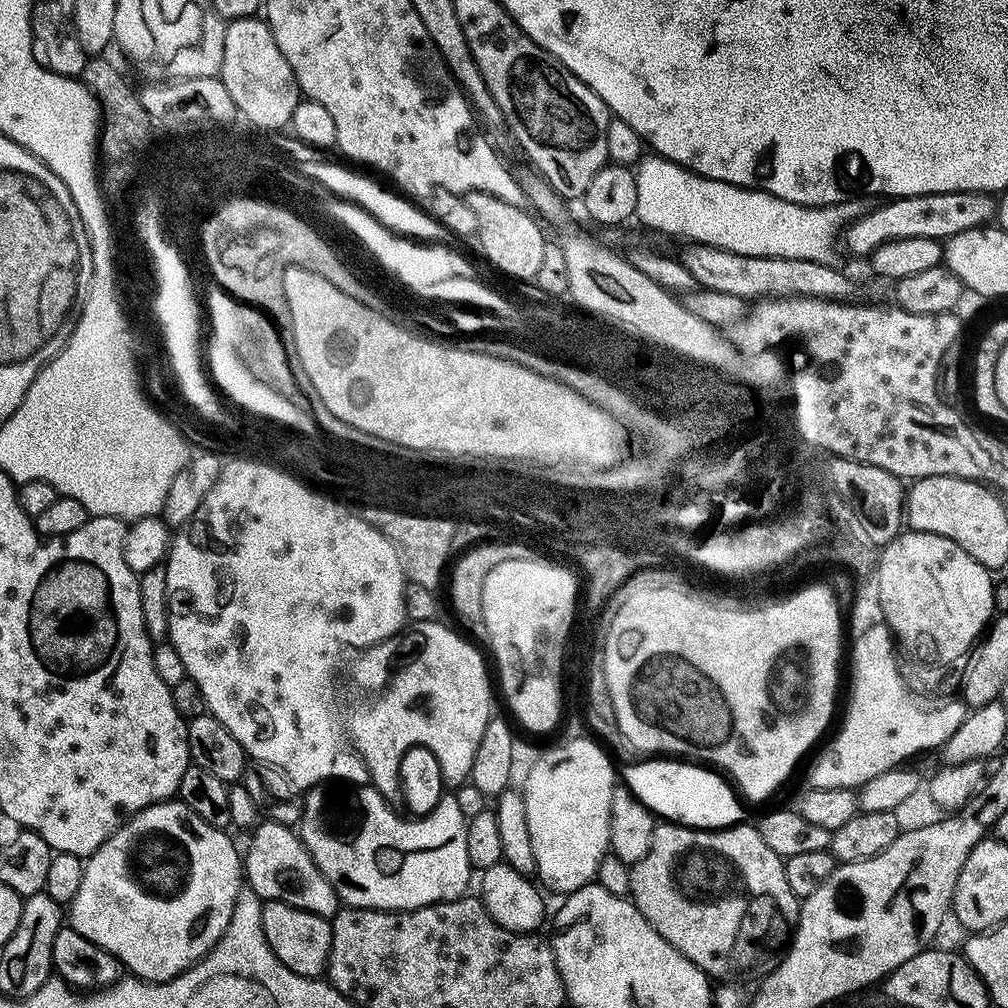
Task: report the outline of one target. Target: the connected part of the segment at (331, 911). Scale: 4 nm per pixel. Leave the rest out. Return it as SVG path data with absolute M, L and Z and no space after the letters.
M265 819L255 825L252 834L248 852L246 848L242 856L242 872L246 877L247 887L252 888L254 894L260 896L261 901L286 902L310 914L329 918L340 911L342 901L339 894L332 889L322 870L318 870L314 858L306 850L304 841L289 825Z

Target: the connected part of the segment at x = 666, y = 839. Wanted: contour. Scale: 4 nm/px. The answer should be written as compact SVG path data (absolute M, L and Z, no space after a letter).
M675 822L657 823L654 838L650 842L650 850L646 850L646 858L631 865L630 871L632 873L630 899L642 914L642 918L646 918L646 922L650 922L650 926L654 926L654 930L658 930L658 934L662 934L662 938L666 938L666 942L670 942L670 946L674 946L674 950L678 950L686 958L690 958L690 962L694 962L694 966L698 966L702 971L708 973L709 977L716 979L717 976L717 981L727 981L732 978L735 972L748 972L751 968L766 963L775 954L776 948L783 949L791 941L792 934L796 930L796 923L800 917L801 901L794 894L794 890L790 890L790 882L786 882L784 860L778 854L774 854L774 850L770 850L770 846L766 846L766 842L762 842L759 827L752 825L751 828L747 822L715 830L689 828Z

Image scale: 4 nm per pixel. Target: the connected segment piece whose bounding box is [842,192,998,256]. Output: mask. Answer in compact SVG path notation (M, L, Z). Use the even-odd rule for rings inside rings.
M947 192L940 195L907 196L891 199L884 206L867 211L847 225L842 240L854 254L871 255L878 245L907 237L930 237L947 240L962 230L981 227L995 217L998 204L993 195L984 192Z

